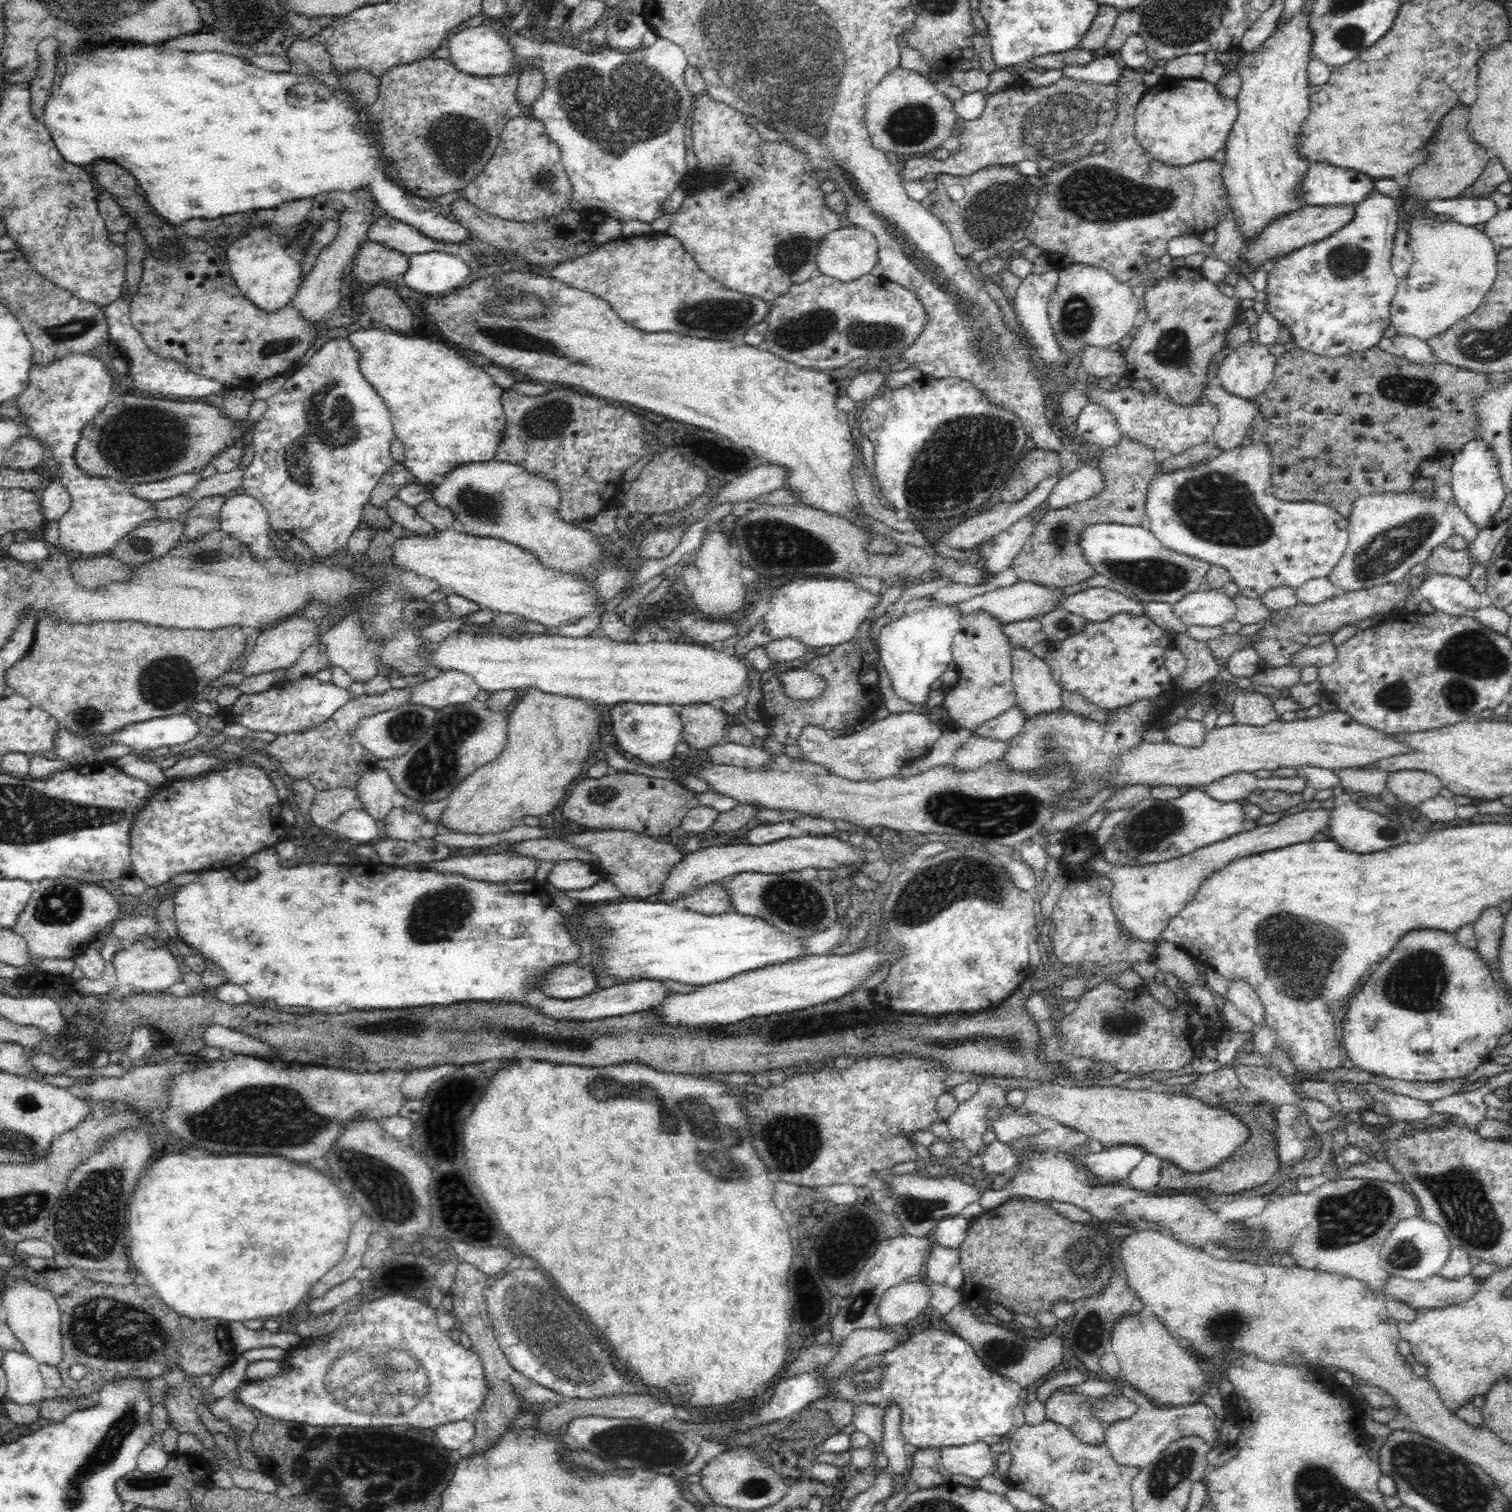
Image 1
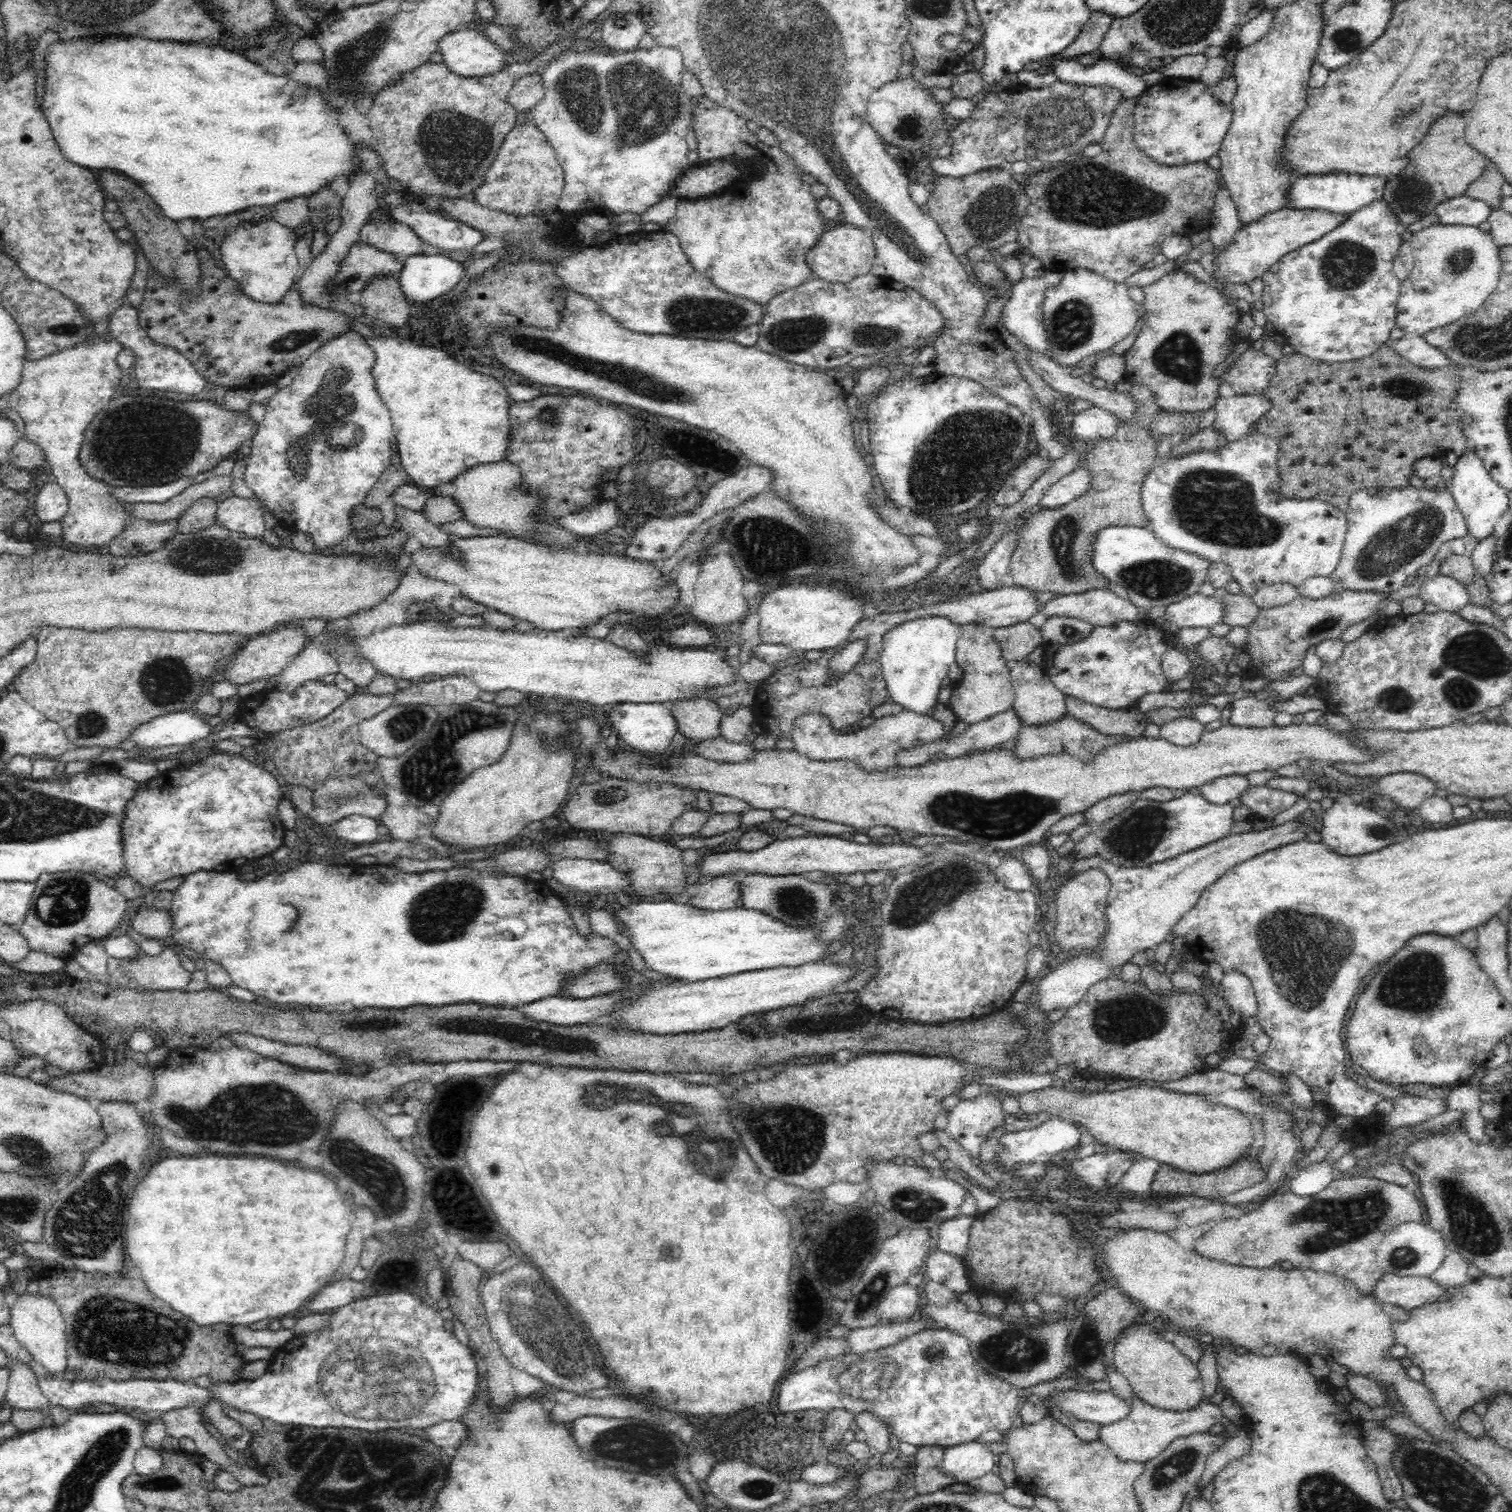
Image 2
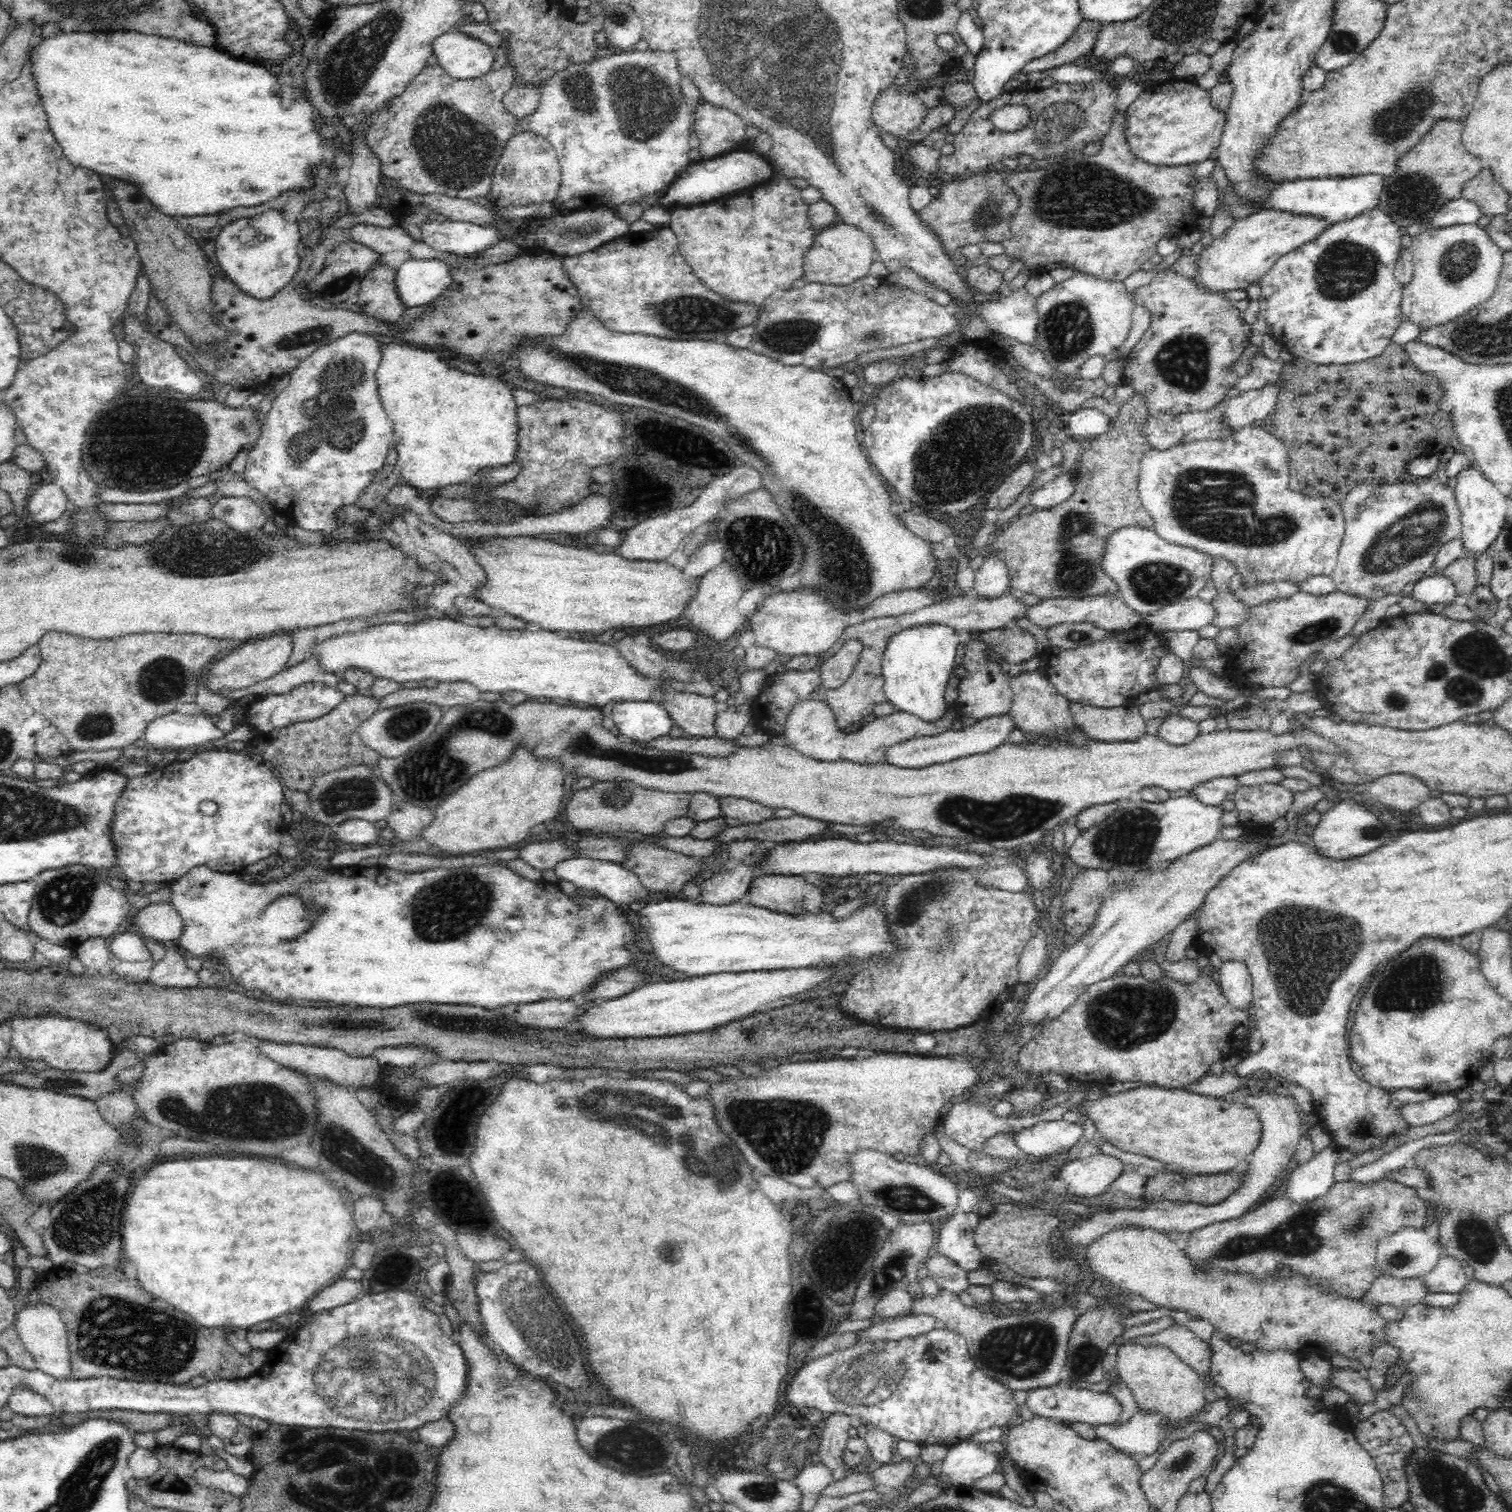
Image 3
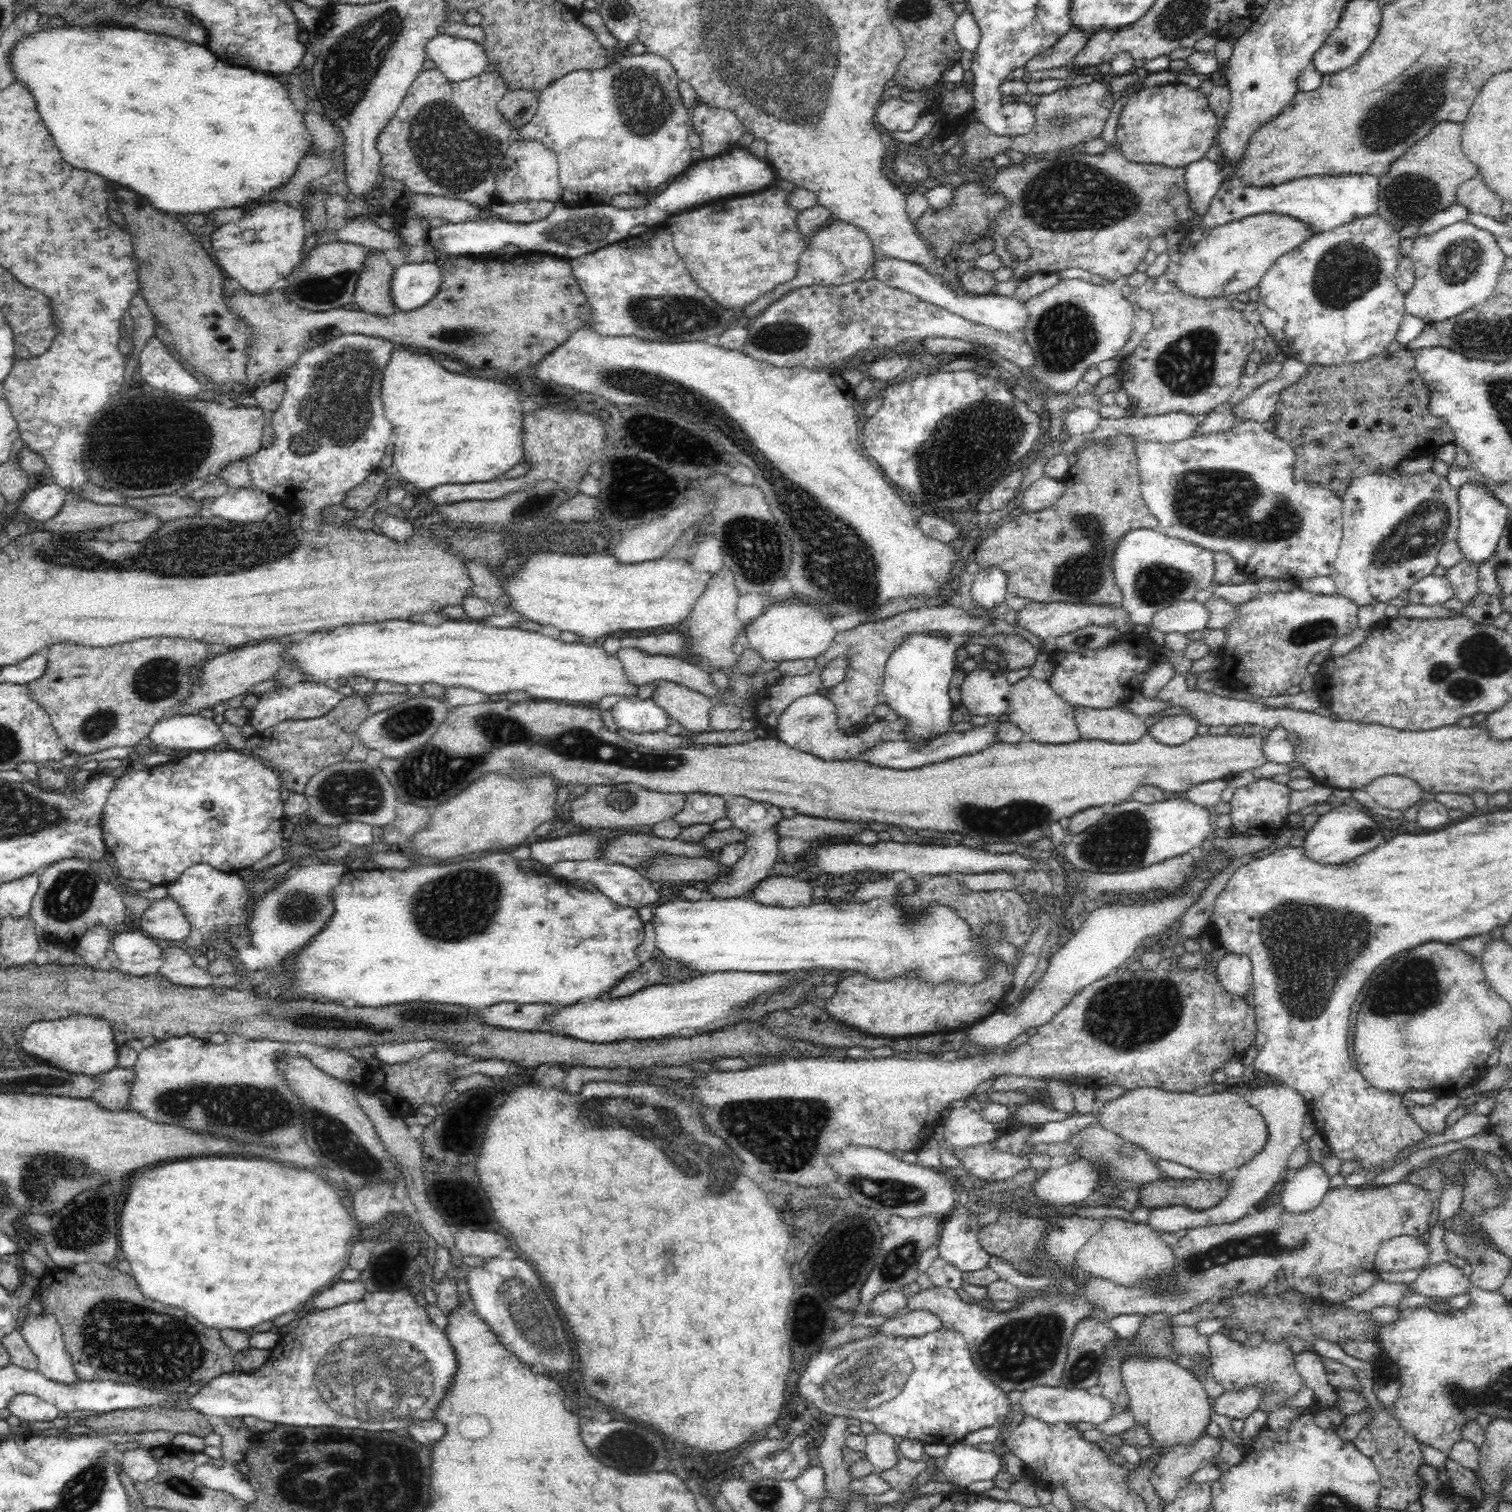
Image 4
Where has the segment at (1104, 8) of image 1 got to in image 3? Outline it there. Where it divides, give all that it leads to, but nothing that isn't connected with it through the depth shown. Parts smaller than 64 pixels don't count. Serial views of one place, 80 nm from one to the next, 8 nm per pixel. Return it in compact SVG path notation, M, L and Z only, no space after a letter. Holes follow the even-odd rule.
M1085 20L1078 25L1078 28L1067 38L1067 41L1060 45L1054 52L1035 58L1024 65L1023 72L1042 72L1042 70L1053 69L1068 63L1081 61L1095 43L1097 34L1101 28L1108 23L1099 23L1098 20Z

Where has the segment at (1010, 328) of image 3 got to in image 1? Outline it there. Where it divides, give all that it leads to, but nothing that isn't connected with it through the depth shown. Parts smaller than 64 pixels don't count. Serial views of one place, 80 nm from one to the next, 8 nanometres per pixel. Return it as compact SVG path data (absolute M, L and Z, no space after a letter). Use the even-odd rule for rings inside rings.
M1054 269L1051 272L1044 272L1044 274L1031 273L1023 279L1017 290L1017 295L1014 299L1011 299L1011 303L1016 313L1018 324L1024 330L1024 336L1026 336L1029 346L1036 350L1046 362L1054 362L1058 368L1061 368L1064 367L1065 362L1064 352L1061 350L1057 340L1055 340L1049 312L1047 311L1047 302L1058 284L1058 279L1058 271Z

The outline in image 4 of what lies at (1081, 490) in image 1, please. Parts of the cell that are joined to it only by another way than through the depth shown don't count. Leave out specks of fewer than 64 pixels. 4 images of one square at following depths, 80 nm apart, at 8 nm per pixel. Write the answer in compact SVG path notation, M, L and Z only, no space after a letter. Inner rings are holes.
M1041 477L1027 489L1021 506L1026 511L1041 511L1043 508L1048 508L1054 504L1065 490L1066 485L1063 479Z

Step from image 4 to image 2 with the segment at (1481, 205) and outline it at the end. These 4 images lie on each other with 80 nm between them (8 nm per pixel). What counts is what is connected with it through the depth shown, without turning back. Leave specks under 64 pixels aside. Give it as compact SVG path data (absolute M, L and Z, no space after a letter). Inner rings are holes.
M1488 161L1484 173L1466 189L1466 196L1488 204L1492 211L1500 209L1500 201L1503 197L1500 188L1506 180L1494 162Z

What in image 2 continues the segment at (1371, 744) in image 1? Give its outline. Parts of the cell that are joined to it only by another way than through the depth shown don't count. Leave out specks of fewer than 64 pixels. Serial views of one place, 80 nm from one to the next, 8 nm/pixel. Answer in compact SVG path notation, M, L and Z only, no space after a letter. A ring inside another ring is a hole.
M1329 710L1325 717L1328 726L1324 727L1307 722L1292 722L1287 726L1273 723L1264 728L1228 723L1204 731L1198 744L1186 747L1171 744L1162 737L1140 736L1100 750L1090 762L1068 753L1044 754L1022 761L1011 749L873 773L846 760L818 762L798 752L780 749L758 751L752 762L740 764L712 762L677 750L652 755L652 758L650 754L634 750L618 750L616 756L610 756L594 718L580 716L576 732L580 734L578 752L592 752L590 768L597 768L608 777L639 783L649 783L650 780L653 783L672 783L692 790L701 788L713 794L738 798L752 809L773 811L787 808L792 813L838 822L856 830L890 826L897 831L909 830L919 835L957 836L961 842L982 845L994 838L1004 838L1006 834L1010 840L1018 838L1018 844L1010 844L1010 849L1013 849L1020 844L1038 843L1062 816L1085 811L1108 796L1154 787L1196 791L1197 787L1218 777L1247 775L1260 770L1276 771L1300 760L1321 761L1330 771L1335 764L1359 764L1372 760L1366 747L1358 747L1348 738L1355 732L1355 726L1343 714Z

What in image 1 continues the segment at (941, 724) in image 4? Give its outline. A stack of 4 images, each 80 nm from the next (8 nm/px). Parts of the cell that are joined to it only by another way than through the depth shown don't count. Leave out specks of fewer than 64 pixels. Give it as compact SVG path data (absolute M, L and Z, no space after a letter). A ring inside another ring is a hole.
M927 598L932 602L930 605L925 605L920 610L914 610L912 613L904 613L895 622L886 624L880 631L879 636L879 661L883 664L883 667L888 672L892 689L899 698L904 698L906 702L912 702L912 704L923 704L924 700L928 698L929 685L936 681L944 671L946 666L952 662L952 644L955 635L960 628L960 622L965 618L965 615L960 611L958 604L935 604L936 600Z

